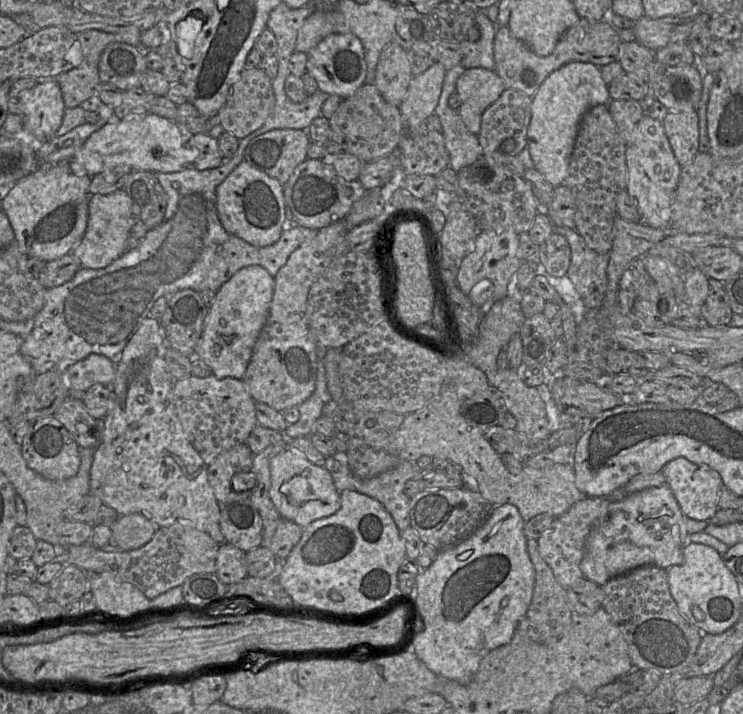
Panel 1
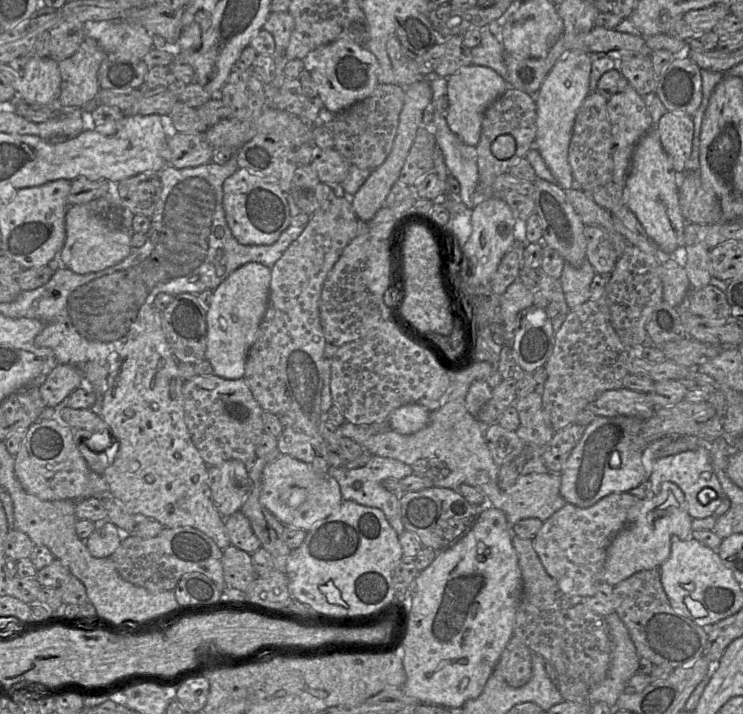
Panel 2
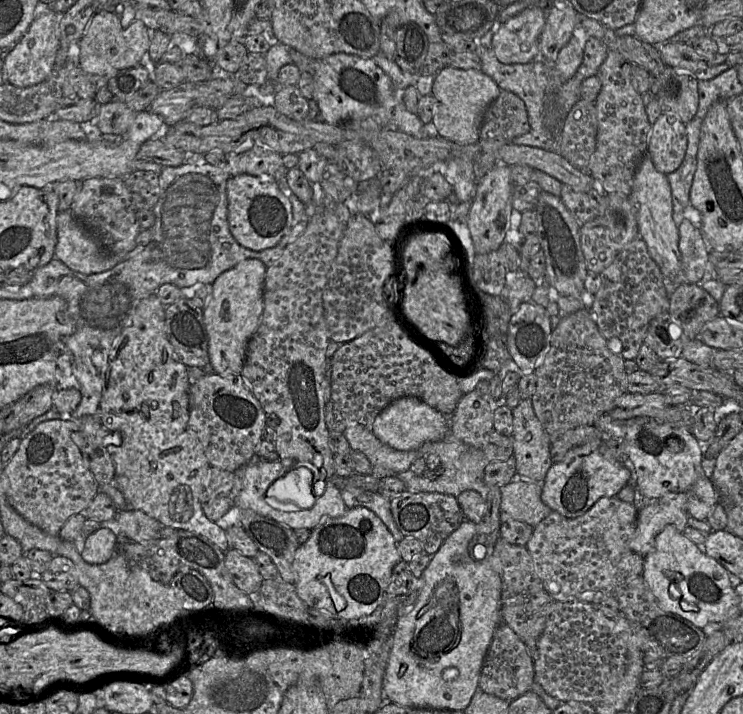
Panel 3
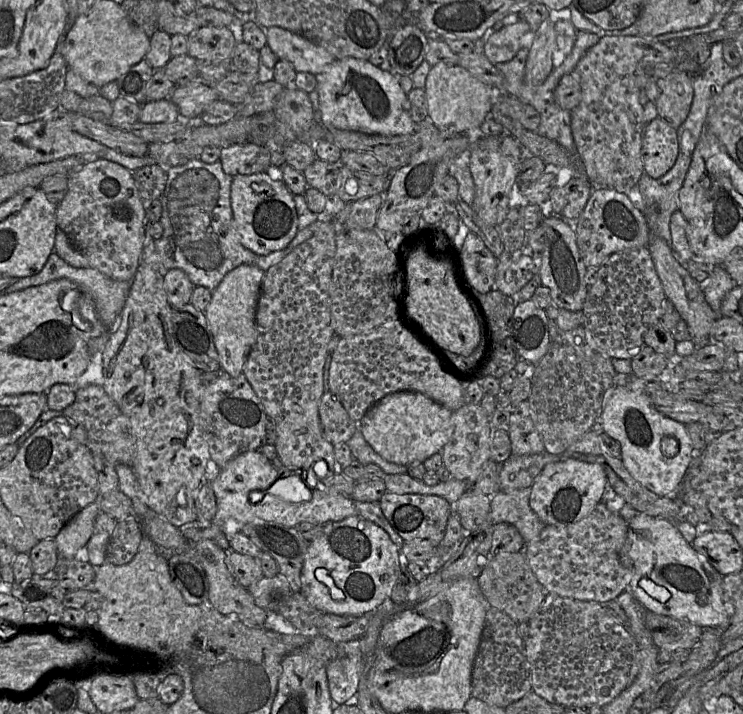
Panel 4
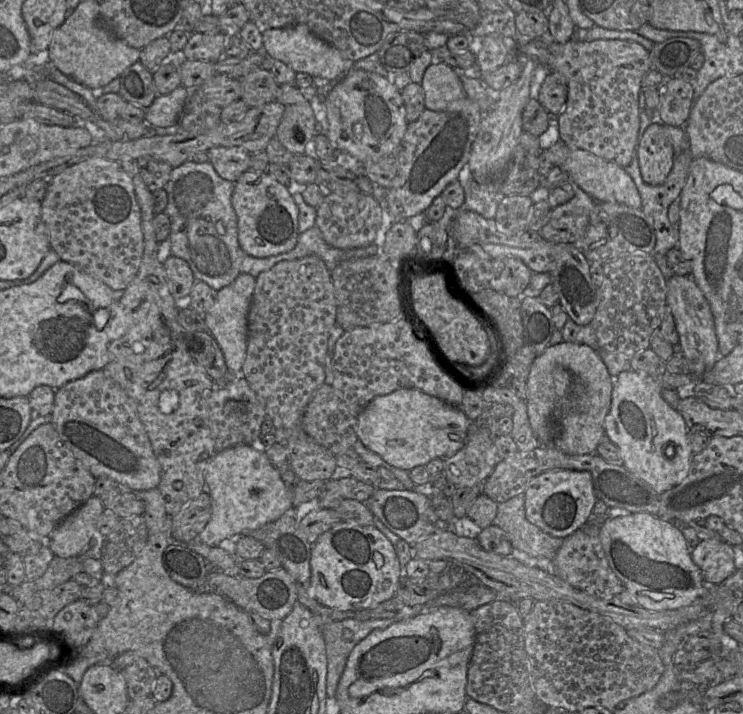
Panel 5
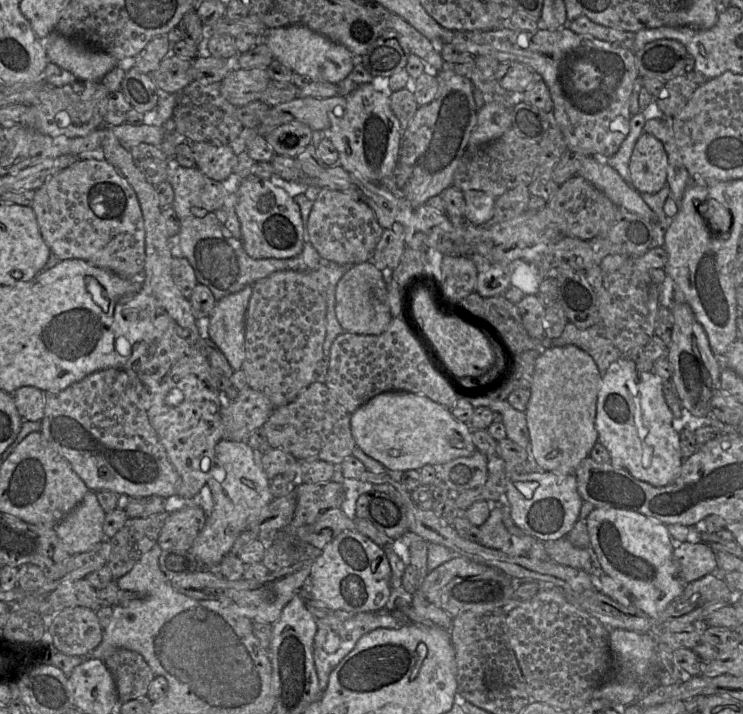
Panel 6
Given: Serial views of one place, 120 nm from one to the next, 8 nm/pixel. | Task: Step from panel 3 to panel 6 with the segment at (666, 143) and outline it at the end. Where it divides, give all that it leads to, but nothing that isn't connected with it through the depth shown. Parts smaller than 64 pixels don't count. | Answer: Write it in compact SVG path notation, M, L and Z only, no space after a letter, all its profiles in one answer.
M642 133L634 146L630 162L632 187L639 193L655 194L667 183L668 155L660 140Z

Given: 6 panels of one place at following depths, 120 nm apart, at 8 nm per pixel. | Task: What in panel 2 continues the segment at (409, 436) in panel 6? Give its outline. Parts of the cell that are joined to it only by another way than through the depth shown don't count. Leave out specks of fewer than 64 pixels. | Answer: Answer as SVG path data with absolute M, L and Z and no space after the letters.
M408 403L394 409L387 418L387 423L394 431L409 435L424 428L430 418L430 411L425 407Z

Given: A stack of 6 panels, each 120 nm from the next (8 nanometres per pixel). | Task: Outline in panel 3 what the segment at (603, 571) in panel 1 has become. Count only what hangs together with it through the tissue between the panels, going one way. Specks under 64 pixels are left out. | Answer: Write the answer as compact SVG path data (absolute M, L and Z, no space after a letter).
M668 492L657 500L644 500L642 498L642 507L639 510L637 518L637 527L629 542L630 549L645 556L655 548L655 538L667 525L674 525L679 532L683 532L688 525L687 501L688 493L686 492Z

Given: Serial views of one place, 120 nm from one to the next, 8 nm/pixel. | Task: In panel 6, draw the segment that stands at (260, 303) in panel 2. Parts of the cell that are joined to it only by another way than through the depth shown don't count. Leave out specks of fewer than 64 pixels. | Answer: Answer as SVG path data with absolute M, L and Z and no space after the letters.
M252 285L216 302L208 319L199 319L200 333L207 336L225 355L232 369L242 369L245 357L245 320Z

